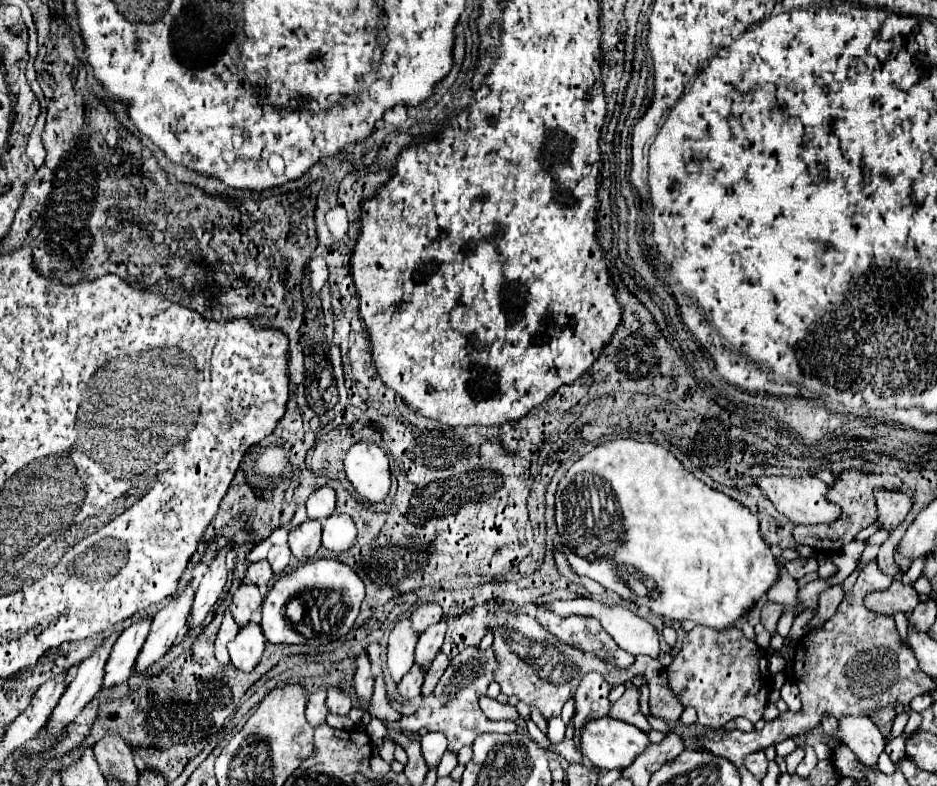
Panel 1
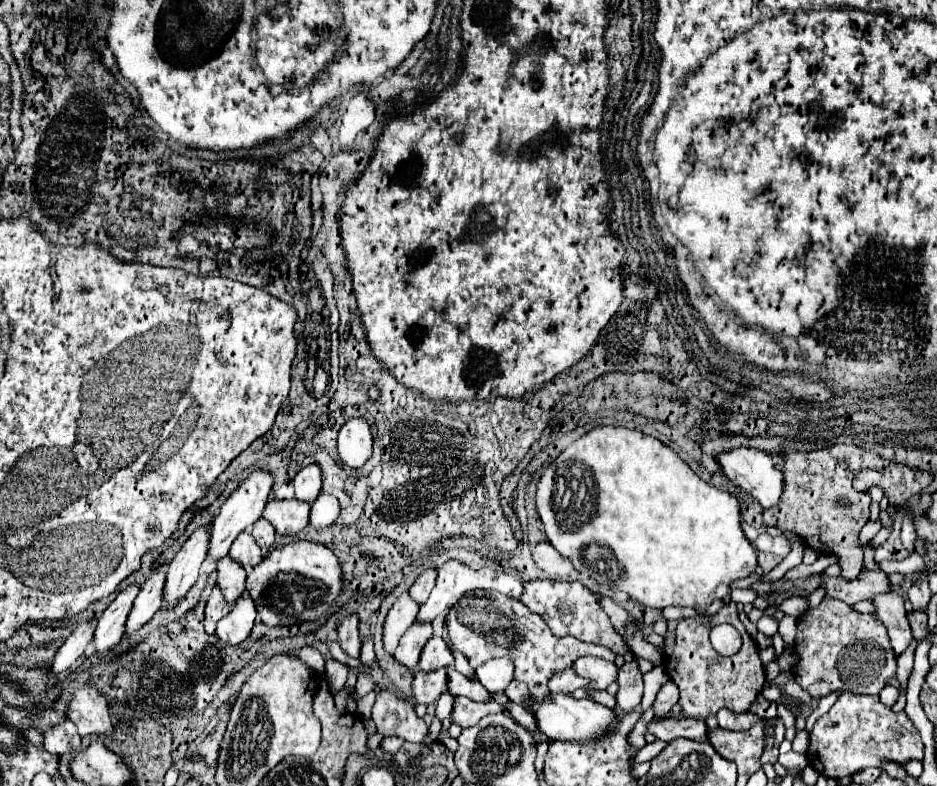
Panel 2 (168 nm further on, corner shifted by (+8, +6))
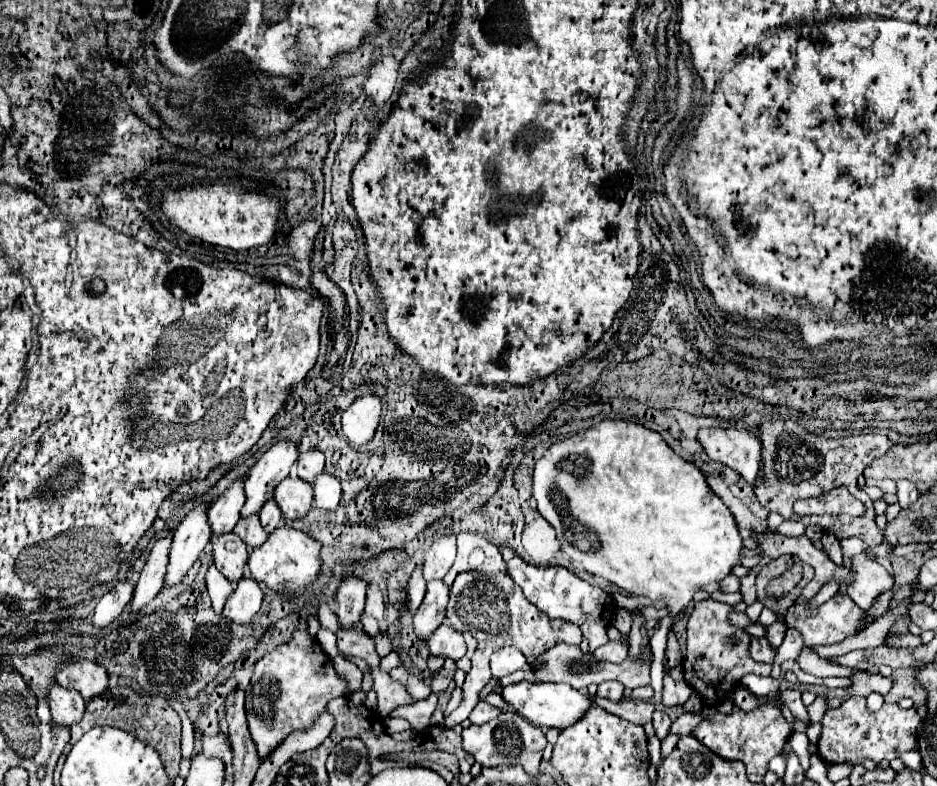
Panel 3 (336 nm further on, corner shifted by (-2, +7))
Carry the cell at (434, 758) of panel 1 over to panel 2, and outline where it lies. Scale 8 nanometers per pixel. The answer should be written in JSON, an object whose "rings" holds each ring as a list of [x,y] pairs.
{"rings":[[[442,693],[440,699],[438,699],[438,707],[436,707],[436,717],[440,717],[442,721],[452,713],[452,703],[454,703],[454,697],[450,693]]]}

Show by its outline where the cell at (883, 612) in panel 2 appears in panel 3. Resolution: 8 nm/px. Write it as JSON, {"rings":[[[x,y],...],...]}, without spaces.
{"rings":[[[856,554],[852,558],[852,568],[854,584],[848,584],[846,592],[864,612],[876,604],[880,594],[896,588],[894,576],[888,574],[878,562],[868,560],[864,554]]]}

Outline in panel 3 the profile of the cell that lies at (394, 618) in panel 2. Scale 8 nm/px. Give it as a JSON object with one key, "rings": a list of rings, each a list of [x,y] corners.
{"rings":[[[416,568],[410,578],[410,584],[408,584],[408,598],[410,598],[408,610],[410,610],[410,614],[414,614],[418,610],[418,606],[424,600],[424,594],[426,594],[426,582],[422,580],[422,568]]]}

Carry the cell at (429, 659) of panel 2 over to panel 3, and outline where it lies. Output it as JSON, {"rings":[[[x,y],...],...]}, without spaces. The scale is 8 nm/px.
{"rings":[[[442,624],[430,638],[428,648],[432,656],[444,656],[452,660],[460,660],[466,654],[466,642],[460,632],[450,628],[448,624]]]}

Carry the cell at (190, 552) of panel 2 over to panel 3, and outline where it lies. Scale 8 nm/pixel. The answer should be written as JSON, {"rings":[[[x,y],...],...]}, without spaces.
{"rings":[[[238,480],[210,506],[208,522],[212,528],[212,536],[232,532],[232,528],[240,520],[238,512],[242,508],[244,500],[246,500],[246,496],[242,496],[242,480]]]}

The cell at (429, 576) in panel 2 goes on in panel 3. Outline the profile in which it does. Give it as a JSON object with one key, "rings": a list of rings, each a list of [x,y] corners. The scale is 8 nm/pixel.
{"rings":[[[442,536],[432,544],[432,548],[426,552],[424,562],[424,580],[442,580],[448,570],[452,568],[452,562],[456,558],[456,536]]]}

